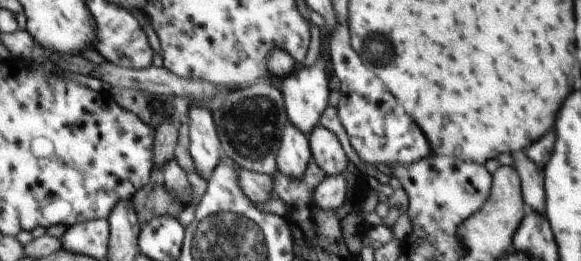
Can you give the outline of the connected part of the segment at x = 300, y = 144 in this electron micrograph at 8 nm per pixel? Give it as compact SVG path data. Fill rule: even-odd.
M291 122L282 128L281 134L276 155L277 168L291 179L303 179L314 159L308 136Z

